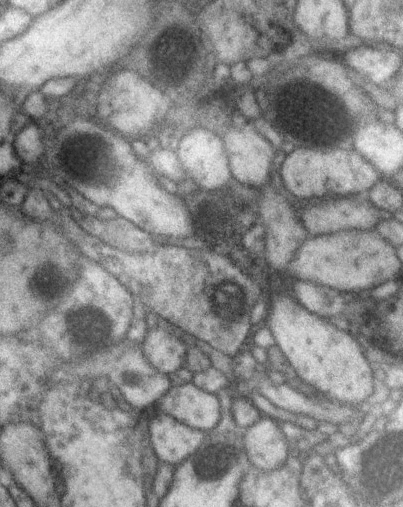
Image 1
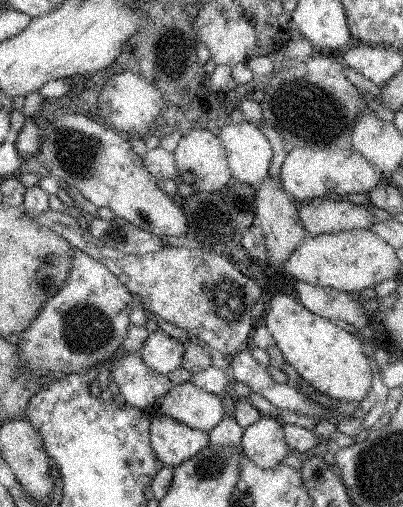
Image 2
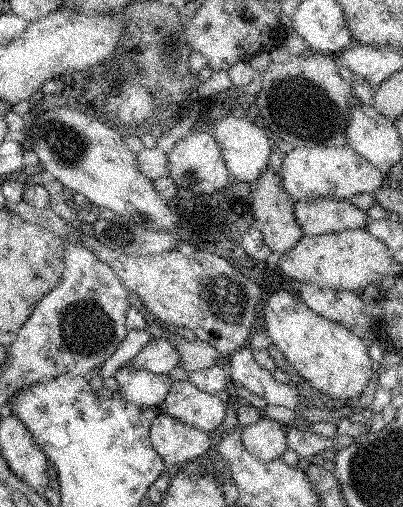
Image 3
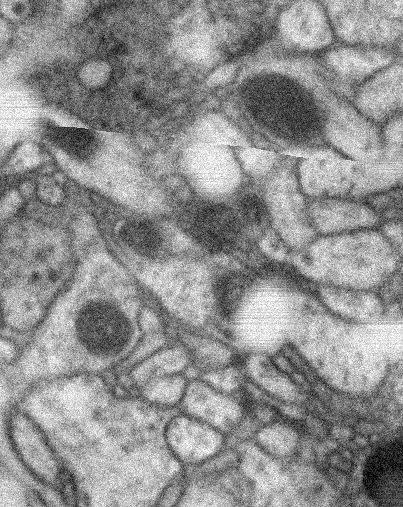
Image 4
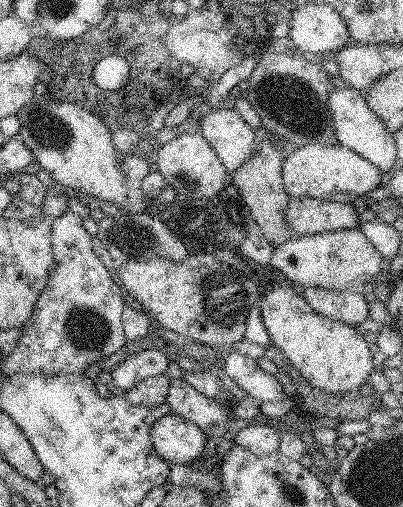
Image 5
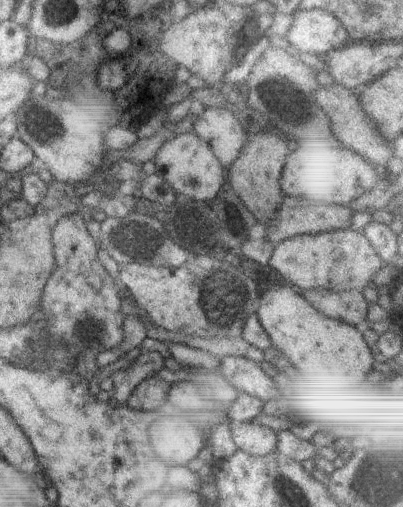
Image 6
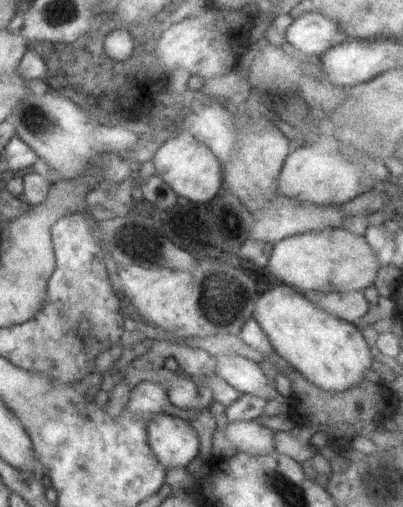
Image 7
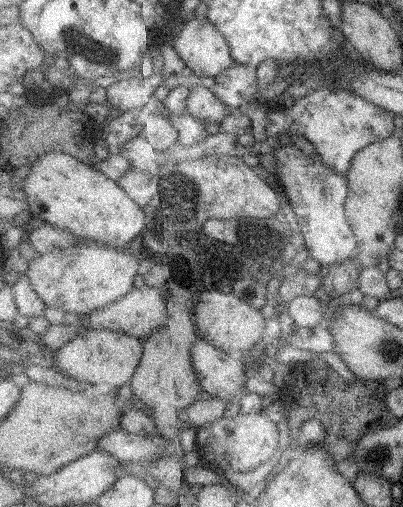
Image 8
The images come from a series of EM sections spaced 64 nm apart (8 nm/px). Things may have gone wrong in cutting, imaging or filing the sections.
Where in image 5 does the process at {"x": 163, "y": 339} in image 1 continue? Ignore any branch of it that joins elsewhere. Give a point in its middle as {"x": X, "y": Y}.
{"x": 152, "y": 362}

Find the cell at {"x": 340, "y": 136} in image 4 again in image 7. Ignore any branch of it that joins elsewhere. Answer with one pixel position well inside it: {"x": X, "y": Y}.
{"x": 324, "y": 97}

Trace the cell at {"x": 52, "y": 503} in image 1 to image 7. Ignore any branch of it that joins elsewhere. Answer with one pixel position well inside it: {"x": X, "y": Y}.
{"x": 3, "y": 431}

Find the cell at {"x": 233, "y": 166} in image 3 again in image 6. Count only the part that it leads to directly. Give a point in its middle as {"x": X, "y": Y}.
{"x": 220, "y": 127}

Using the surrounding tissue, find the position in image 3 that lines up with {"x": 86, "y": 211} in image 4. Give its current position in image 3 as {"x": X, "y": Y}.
{"x": 70, "y": 211}

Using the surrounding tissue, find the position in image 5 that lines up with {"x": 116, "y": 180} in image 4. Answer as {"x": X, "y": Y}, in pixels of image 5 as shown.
{"x": 100, "y": 180}

